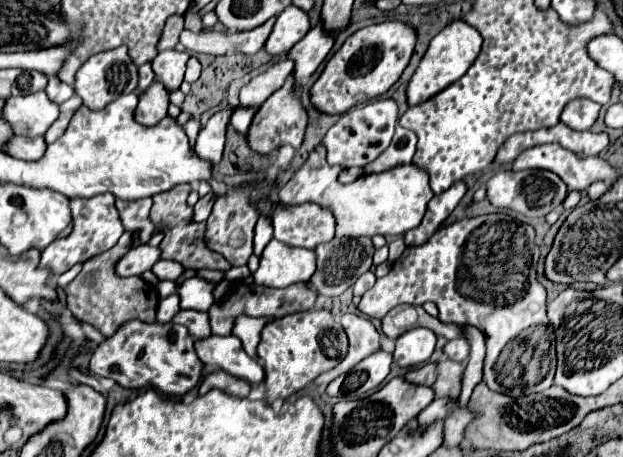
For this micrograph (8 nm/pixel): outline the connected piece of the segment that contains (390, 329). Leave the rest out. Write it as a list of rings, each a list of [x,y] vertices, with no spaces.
[[[396,307],[396,309],[392,309],[384,319],[382,319],[382,331],[384,331],[384,335],[388,337],[388,339],[396,339],[398,335],[400,335],[400,329],[392,323],[392,319],[394,319],[394,315],[398,313],[400,309]]]

